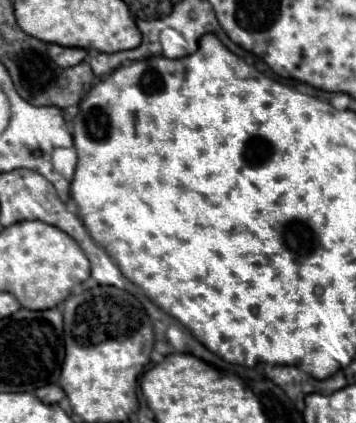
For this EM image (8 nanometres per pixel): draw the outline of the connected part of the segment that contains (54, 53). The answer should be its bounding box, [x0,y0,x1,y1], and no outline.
[49,44,87,68]

